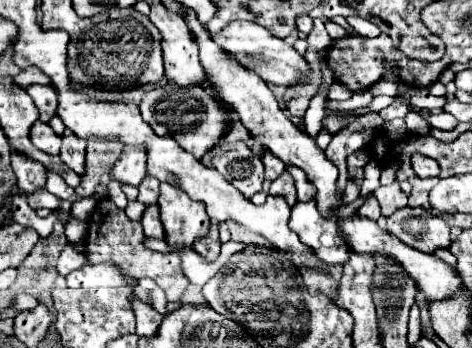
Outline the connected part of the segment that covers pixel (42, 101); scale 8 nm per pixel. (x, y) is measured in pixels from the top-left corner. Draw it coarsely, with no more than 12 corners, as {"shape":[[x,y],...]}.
{"shape":[[34,85],[28,93],[48,123],[56,113],[50,85]]}

